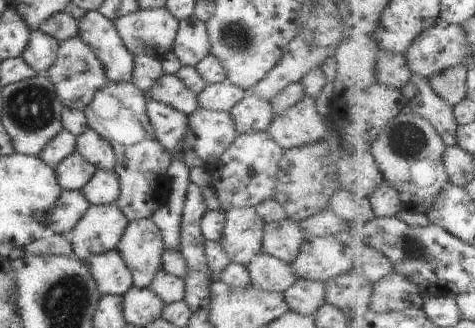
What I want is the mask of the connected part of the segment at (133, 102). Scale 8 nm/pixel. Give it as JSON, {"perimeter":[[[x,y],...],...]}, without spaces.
{"perimeter":[[[107,80],[93,96],[91,103],[82,111],[89,128],[96,131],[113,148],[116,160],[112,167],[120,183],[120,192],[113,204],[127,217],[128,221],[151,218],[166,201],[171,182],[167,170],[172,162],[172,155],[159,143],[146,112],[146,95],[133,82],[114,82]]]}

